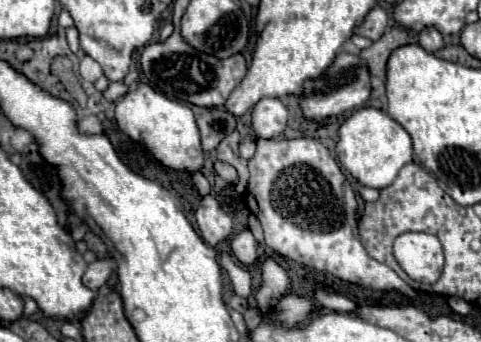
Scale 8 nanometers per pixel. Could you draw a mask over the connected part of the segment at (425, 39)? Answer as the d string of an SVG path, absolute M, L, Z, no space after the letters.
M424 27L424 29L420 31L420 35L418 35L418 43L420 43L428 53L434 53L434 51L438 51L438 49L444 45L442 35L440 35L434 27Z

